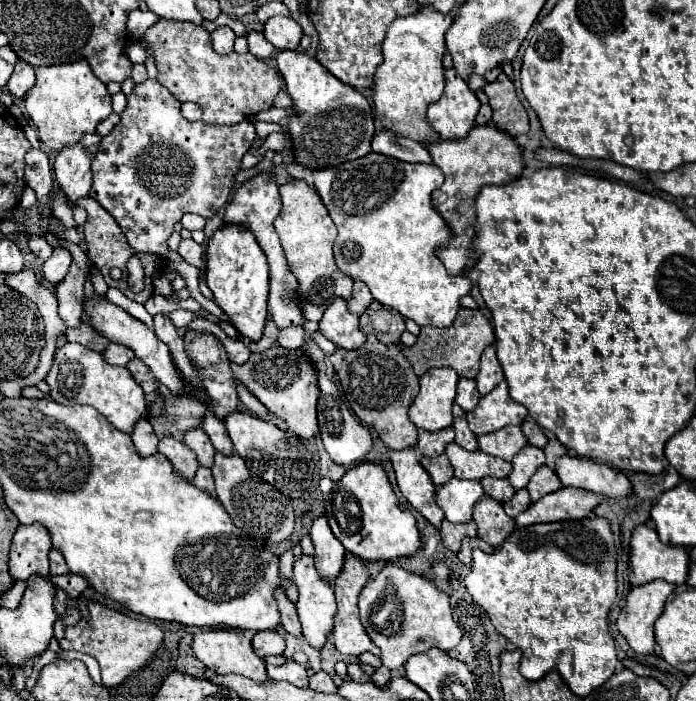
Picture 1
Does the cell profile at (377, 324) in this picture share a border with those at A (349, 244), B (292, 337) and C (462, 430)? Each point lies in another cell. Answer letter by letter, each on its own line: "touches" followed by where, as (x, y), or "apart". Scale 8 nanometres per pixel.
A: touches (390, 307)
B: apart
C: apart

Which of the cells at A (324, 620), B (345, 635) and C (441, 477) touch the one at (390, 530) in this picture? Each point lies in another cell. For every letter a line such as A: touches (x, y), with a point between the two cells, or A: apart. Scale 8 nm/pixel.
A: apart
B: touches (356, 556)
C: apart

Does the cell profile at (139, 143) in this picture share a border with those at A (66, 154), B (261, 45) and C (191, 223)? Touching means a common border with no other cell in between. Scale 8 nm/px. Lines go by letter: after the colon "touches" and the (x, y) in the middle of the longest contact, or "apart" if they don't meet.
A: touches (91, 165)
B: apart
C: touches (192, 213)

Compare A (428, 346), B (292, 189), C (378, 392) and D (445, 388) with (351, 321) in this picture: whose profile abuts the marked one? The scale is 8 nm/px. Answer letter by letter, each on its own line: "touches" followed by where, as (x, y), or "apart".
A: apart
B: touches (330, 304)
C: touches (354, 348)
D: apart

